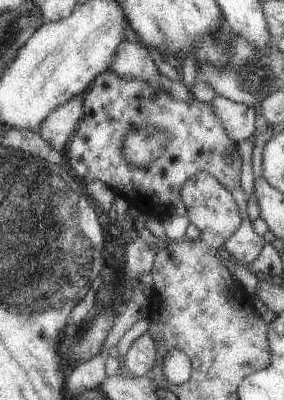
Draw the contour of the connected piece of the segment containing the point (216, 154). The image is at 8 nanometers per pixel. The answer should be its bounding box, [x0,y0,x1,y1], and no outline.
[66,71,264,266]

